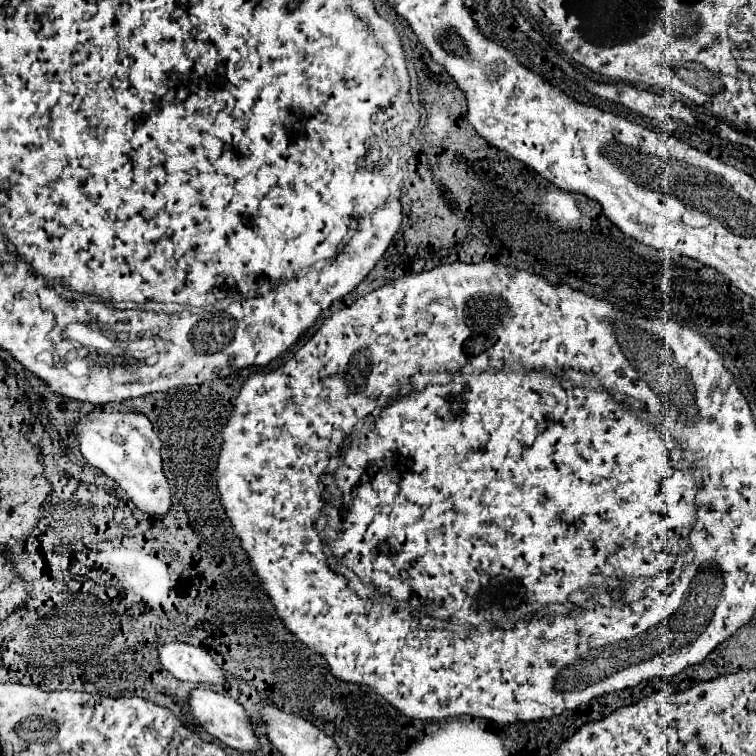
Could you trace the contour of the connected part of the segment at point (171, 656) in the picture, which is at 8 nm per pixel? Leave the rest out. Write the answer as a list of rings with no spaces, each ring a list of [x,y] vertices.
[[[170,642],[160,648],[160,662],[178,680],[226,688],[222,668],[204,648],[196,648],[186,642]]]

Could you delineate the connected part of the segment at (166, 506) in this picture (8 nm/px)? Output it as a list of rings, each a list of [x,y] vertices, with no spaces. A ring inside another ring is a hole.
[[[108,412],[108,414],[88,414],[78,420],[74,432],[80,438],[82,456],[128,494],[134,506],[148,514],[164,516],[172,508],[172,492],[168,478],[162,470],[160,448],[162,442],[152,430],[150,420],[138,412]]]

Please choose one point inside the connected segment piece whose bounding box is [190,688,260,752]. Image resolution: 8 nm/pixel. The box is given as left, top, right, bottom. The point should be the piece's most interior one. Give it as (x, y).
(227, 720)

